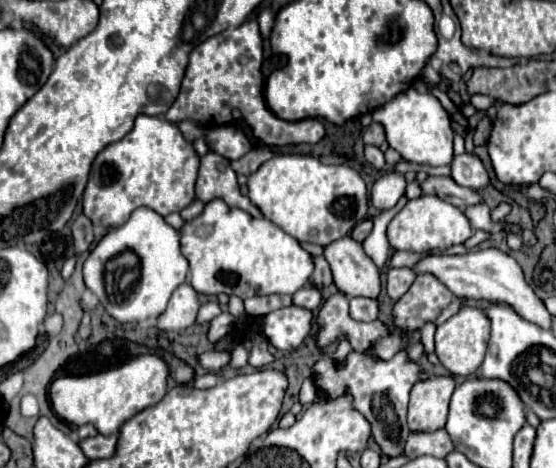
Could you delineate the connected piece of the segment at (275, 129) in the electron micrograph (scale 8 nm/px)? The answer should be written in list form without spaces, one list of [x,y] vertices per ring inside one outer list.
[[[255,19],[245,21],[237,29],[225,29],[223,33],[209,37],[195,47],[189,57],[189,65],[181,83],[181,93],[165,113],[167,121],[179,123],[183,119],[195,121],[203,129],[229,125],[233,121],[231,111],[243,109],[243,119],[255,131],[255,137],[265,145],[297,145],[319,143],[325,135],[325,127],[319,119],[283,121],[265,103],[263,97],[263,39]]]

